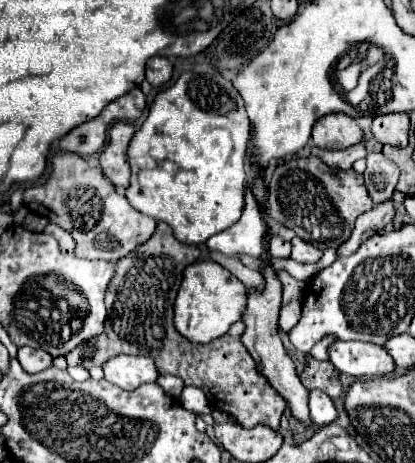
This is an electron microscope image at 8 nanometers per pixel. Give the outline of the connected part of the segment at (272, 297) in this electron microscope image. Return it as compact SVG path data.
M265 268L265 280L267 286L261 294L249 292L247 294L247 310L243 312L243 322L245 322L245 332L241 336L245 348L249 350L251 358L255 360L255 366L259 366L259 374L265 374L267 382L271 382L271 386L279 392L279 396L287 402L287 406L291 408L293 418L303 424L305 428L309 428L313 422L309 418L309 410L307 410L307 394L309 390L303 388L297 372L295 372L295 364L289 358L287 350L281 344L281 338L277 334L277 318L279 318L279 308L281 308L281 282L277 280L275 272L271 268Z

